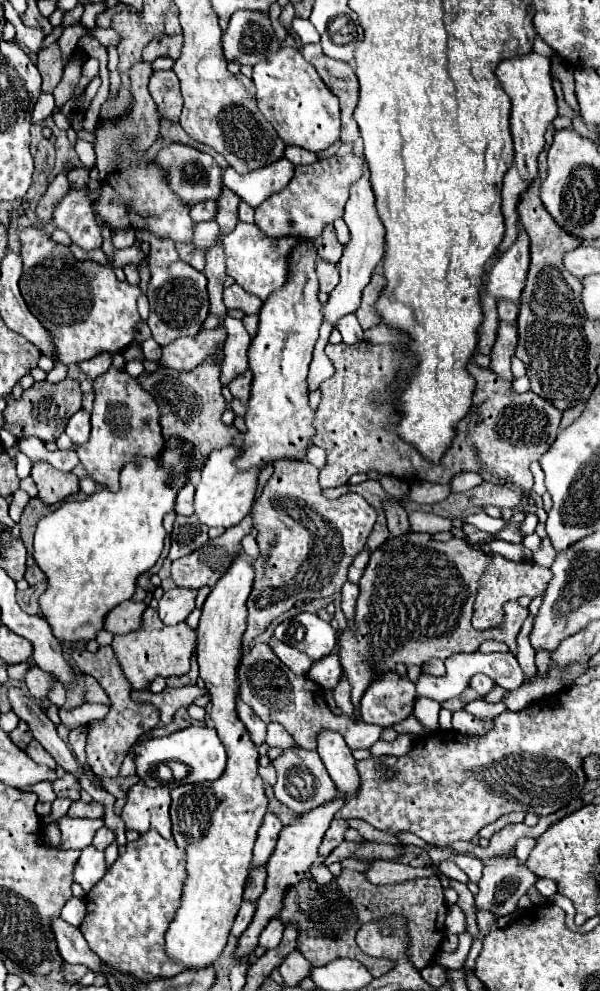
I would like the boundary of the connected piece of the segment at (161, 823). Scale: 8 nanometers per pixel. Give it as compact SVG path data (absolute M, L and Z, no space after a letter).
M139 781L129 789L121 817L127 829L135 829L139 833L155 829L161 837L171 839L169 805L171 797L167 787L151 789Z

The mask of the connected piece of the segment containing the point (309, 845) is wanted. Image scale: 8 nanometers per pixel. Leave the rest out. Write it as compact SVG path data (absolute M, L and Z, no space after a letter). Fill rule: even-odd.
M339 797L335 799L333 803L325 805L325 807L317 807L305 815L301 815L295 823L291 823L289 827L283 827L281 835L279 835L279 841L277 841L277 847L273 851L273 855L269 857L269 863L267 863L267 883L265 883L265 891L263 895L259 897L257 901L257 911L255 911L255 917L251 921L251 925L245 929L245 933L239 937L237 941L237 947L233 951L233 957L239 957L239 959L249 959L253 957L257 945L259 945L259 935L261 931L265 929L265 925L275 917L279 915L279 911L283 909L283 897L285 897L285 891L289 887L295 887L307 873L309 873L309 867L319 863L319 853L317 853L317 847L325 835L325 831L329 829L331 825L331 819L333 815L339 811L339 807L345 805L345 799Z

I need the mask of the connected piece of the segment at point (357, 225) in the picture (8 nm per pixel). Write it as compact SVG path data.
M367 165L363 167L363 175L361 179L357 179L353 183L353 187L349 189L349 201L345 205L345 215L343 215L349 231L351 231L351 241L345 245L343 249L343 257L339 261L339 271L341 271L341 283L329 293L329 301L323 307L323 317L329 319L333 325L337 323L339 317L353 313L359 307L361 301L361 291L363 287L369 283L375 267L379 265L379 261L383 259L383 243L385 243L385 229L383 223L377 219L377 209L375 209L375 197L371 191L371 183L369 183L369 169Z

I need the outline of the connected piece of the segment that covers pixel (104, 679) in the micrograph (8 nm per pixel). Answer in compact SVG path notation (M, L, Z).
M99 647L97 653L77 651L75 649L71 653L71 659L75 661L75 665L79 667L81 673L95 677L99 681L99 685L111 697L111 709L109 709L107 717L103 721L91 721L91 729L87 733L87 765L99 777L115 777L119 773L119 769L121 769L123 759L127 757L129 749L133 747L133 743L141 735L151 733L159 725L157 707L153 707L149 703L135 703L131 699L133 687L125 679L123 671L121 671L121 665L117 663L111 647Z

